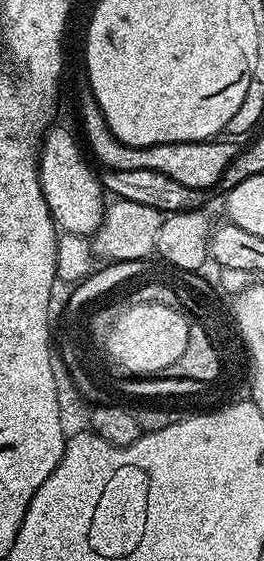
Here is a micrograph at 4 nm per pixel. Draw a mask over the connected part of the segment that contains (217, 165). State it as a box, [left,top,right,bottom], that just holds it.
[77,82,239,190]

